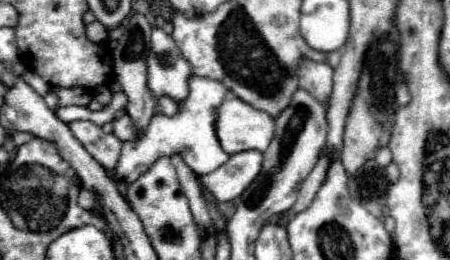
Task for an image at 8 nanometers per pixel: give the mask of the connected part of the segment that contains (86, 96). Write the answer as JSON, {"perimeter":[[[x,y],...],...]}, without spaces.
{"perimeter":[[[74,87],[74,89],[54,89],[60,97],[60,105],[82,105],[82,107],[88,107],[90,101],[92,101],[92,95],[82,89],[82,87]]]}

